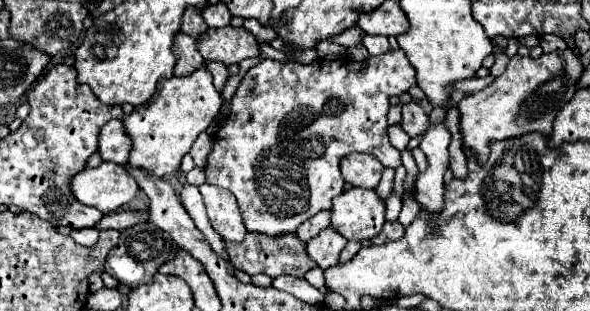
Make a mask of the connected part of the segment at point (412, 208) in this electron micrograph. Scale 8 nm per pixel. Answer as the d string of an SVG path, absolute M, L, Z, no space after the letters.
M415 193L405 194L403 198L403 206L398 217L398 221L402 226L407 229L409 225L413 222L417 214L420 212L420 206L415 200Z

